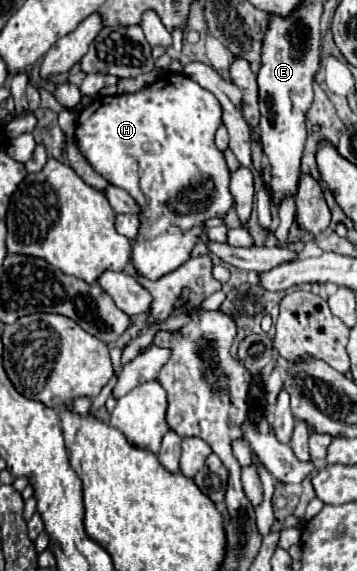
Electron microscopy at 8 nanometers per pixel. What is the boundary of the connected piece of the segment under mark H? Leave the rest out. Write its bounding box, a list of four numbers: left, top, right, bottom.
[76,72,234,280]

